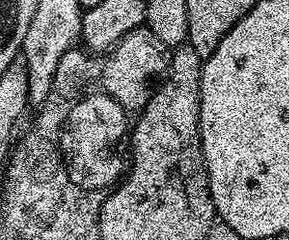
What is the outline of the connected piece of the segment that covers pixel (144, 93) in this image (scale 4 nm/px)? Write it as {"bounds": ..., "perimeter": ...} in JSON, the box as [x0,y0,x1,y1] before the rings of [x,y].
{"bounds":[99,26,171,114],"perimeter":[[[144,26],[125,34],[125,38],[121,38],[119,43],[106,53],[104,60],[107,61],[99,72],[99,80],[103,83],[100,84],[102,91],[115,99],[128,113],[138,114],[149,102],[156,81],[166,77],[171,52],[167,45],[161,42],[161,38],[157,38]]]}

